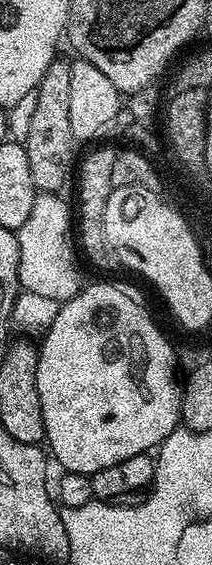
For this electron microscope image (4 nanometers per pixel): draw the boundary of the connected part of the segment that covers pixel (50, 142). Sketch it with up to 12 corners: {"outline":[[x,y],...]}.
{"outline":[[56,59],[33,94],[29,175],[59,193],[72,180],[70,64]]}

